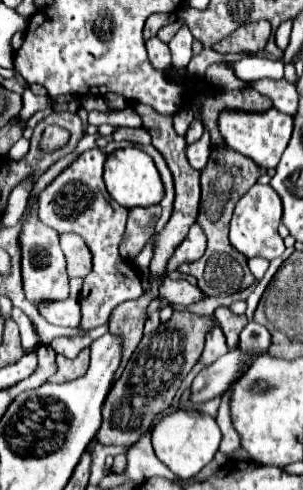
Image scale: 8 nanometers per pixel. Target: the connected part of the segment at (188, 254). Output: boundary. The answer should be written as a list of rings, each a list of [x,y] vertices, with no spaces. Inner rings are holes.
[[[193,224],[187,238],[177,246],[173,258],[169,260],[169,266],[167,266],[167,276],[171,279],[185,278],[193,285],[197,285],[197,280],[189,275],[182,274],[177,270],[183,262],[195,262],[199,260],[203,254],[205,254],[205,248],[207,248],[207,238],[205,238],[205,232],[201,230],[199,224]]]

